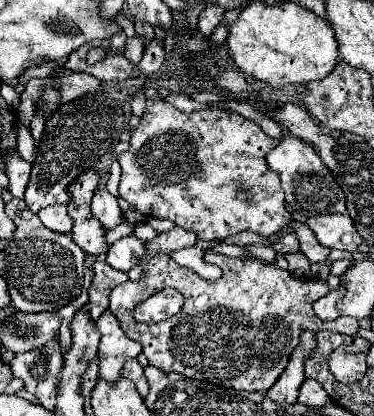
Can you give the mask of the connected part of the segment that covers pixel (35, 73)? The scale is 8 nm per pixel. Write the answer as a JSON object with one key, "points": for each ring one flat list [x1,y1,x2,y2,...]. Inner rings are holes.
{"points":[[51,62,39,67,29,68,20,77,18,77,18,81,25,85,33,77,46,78,51,75,55,66,55,62]]}

